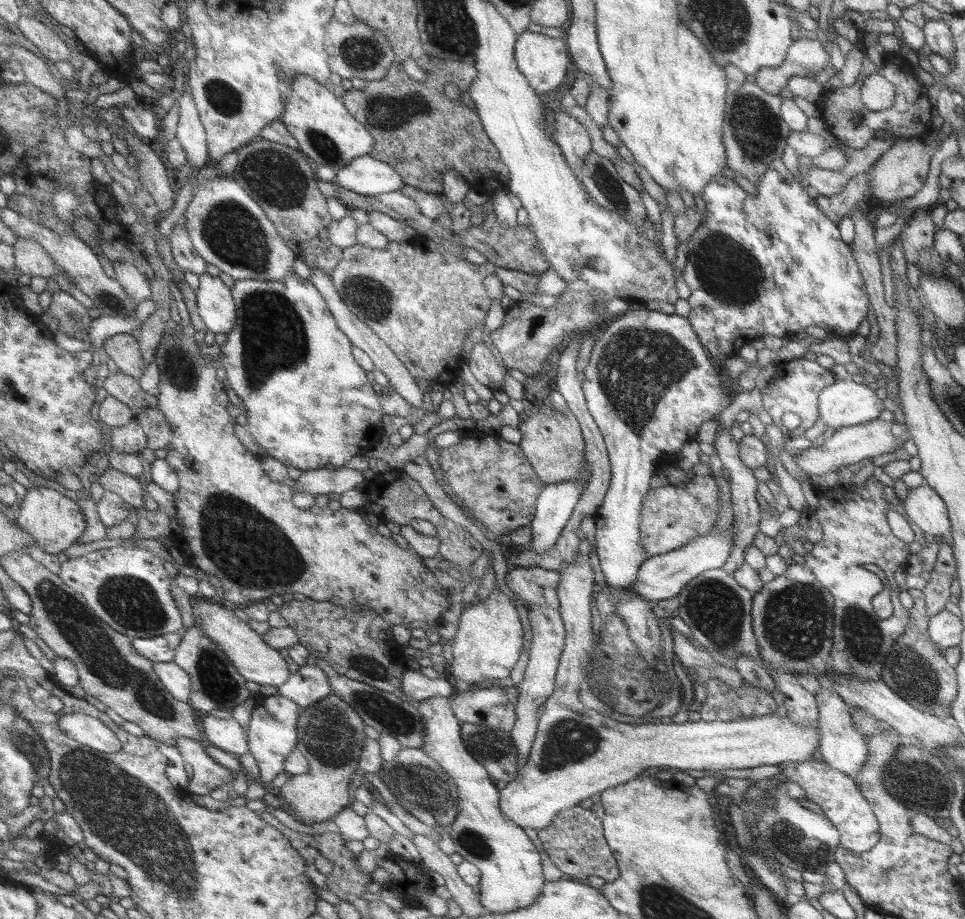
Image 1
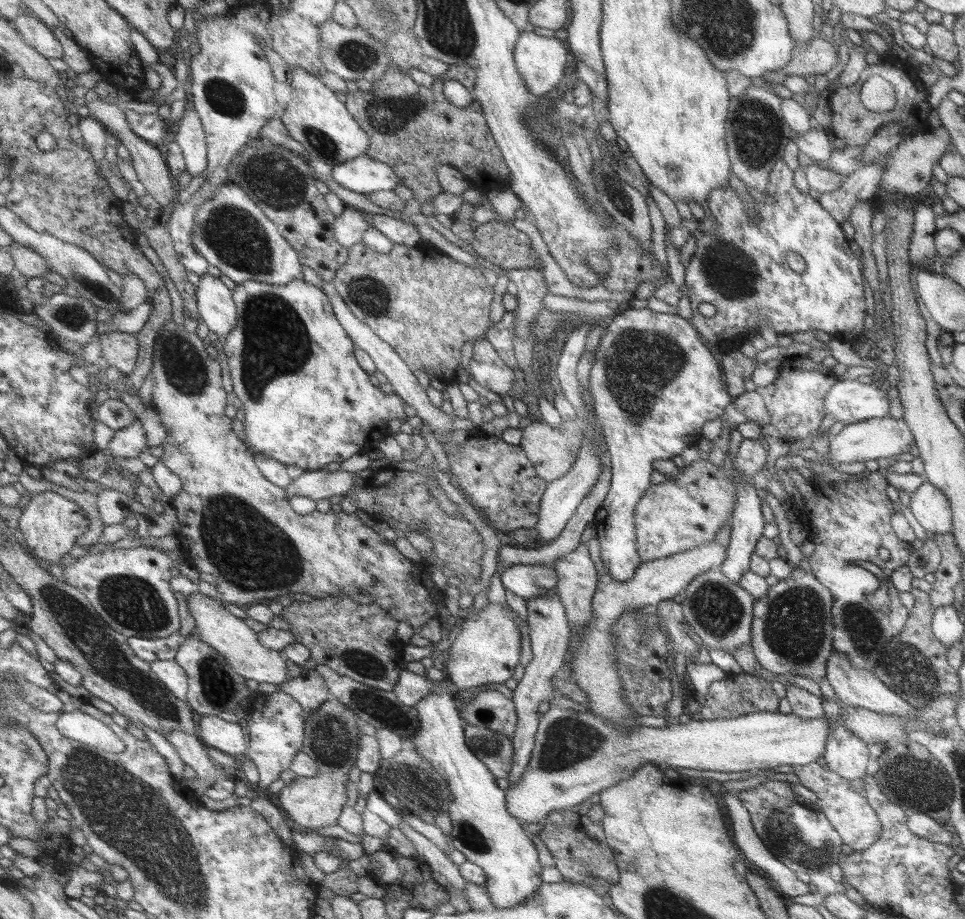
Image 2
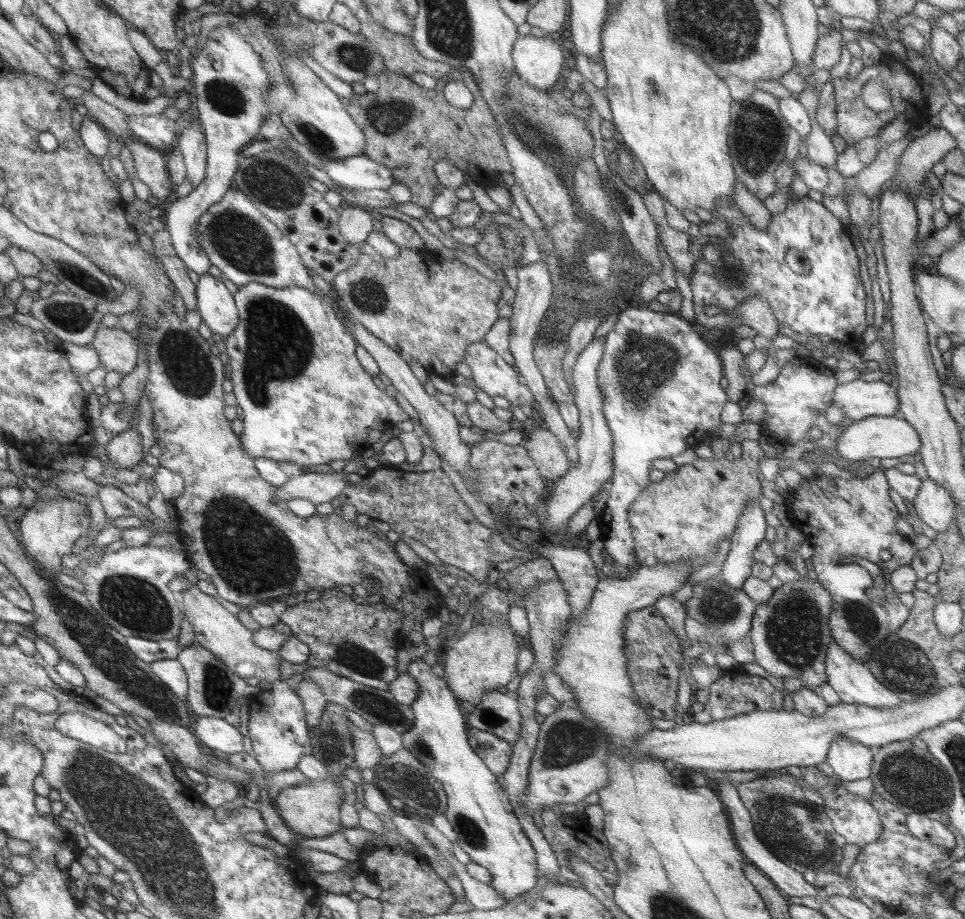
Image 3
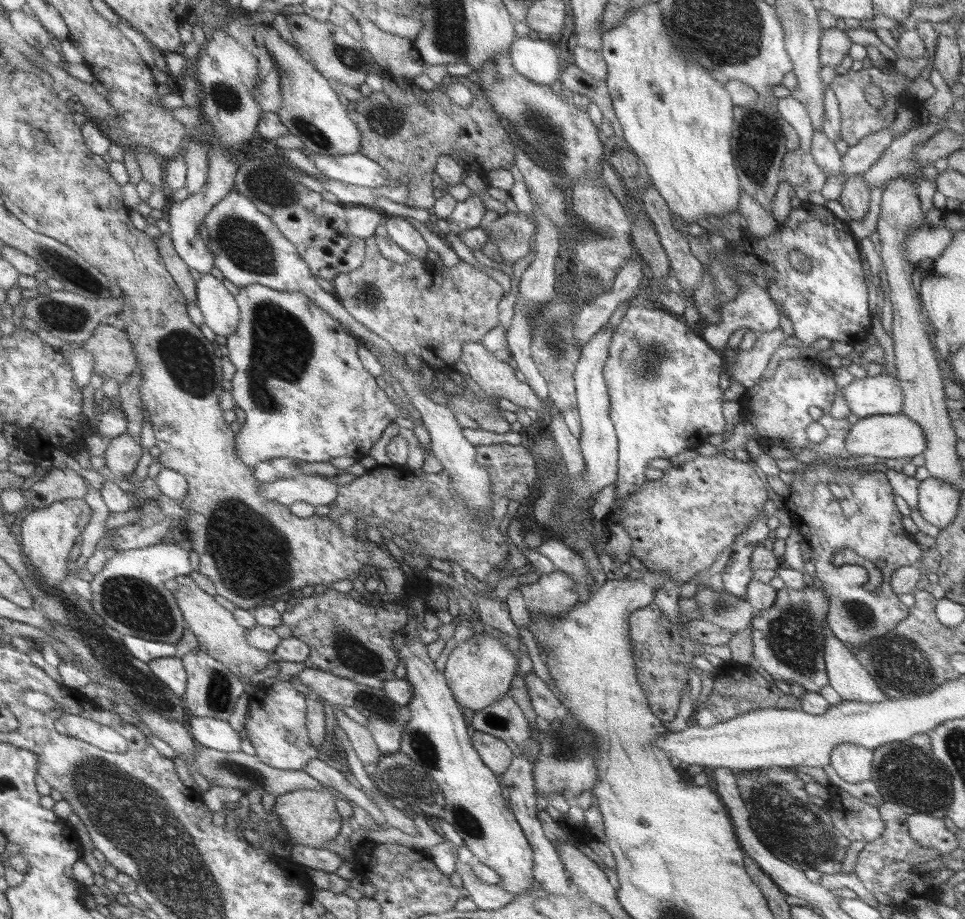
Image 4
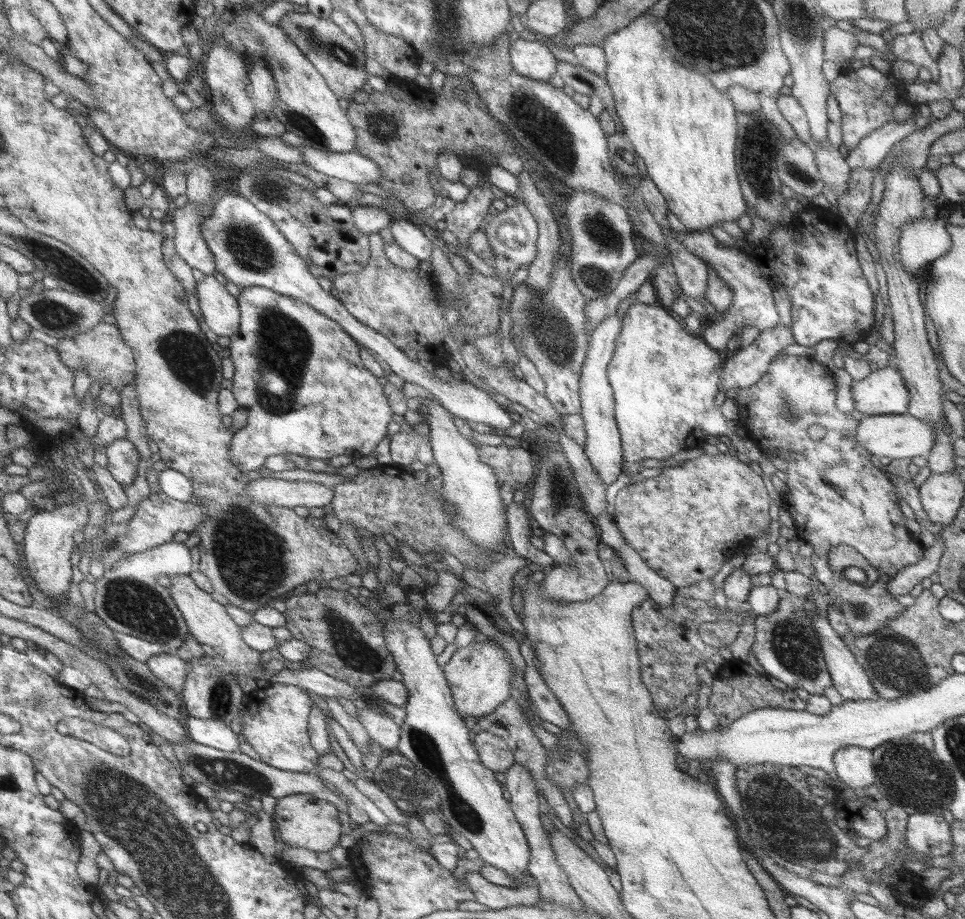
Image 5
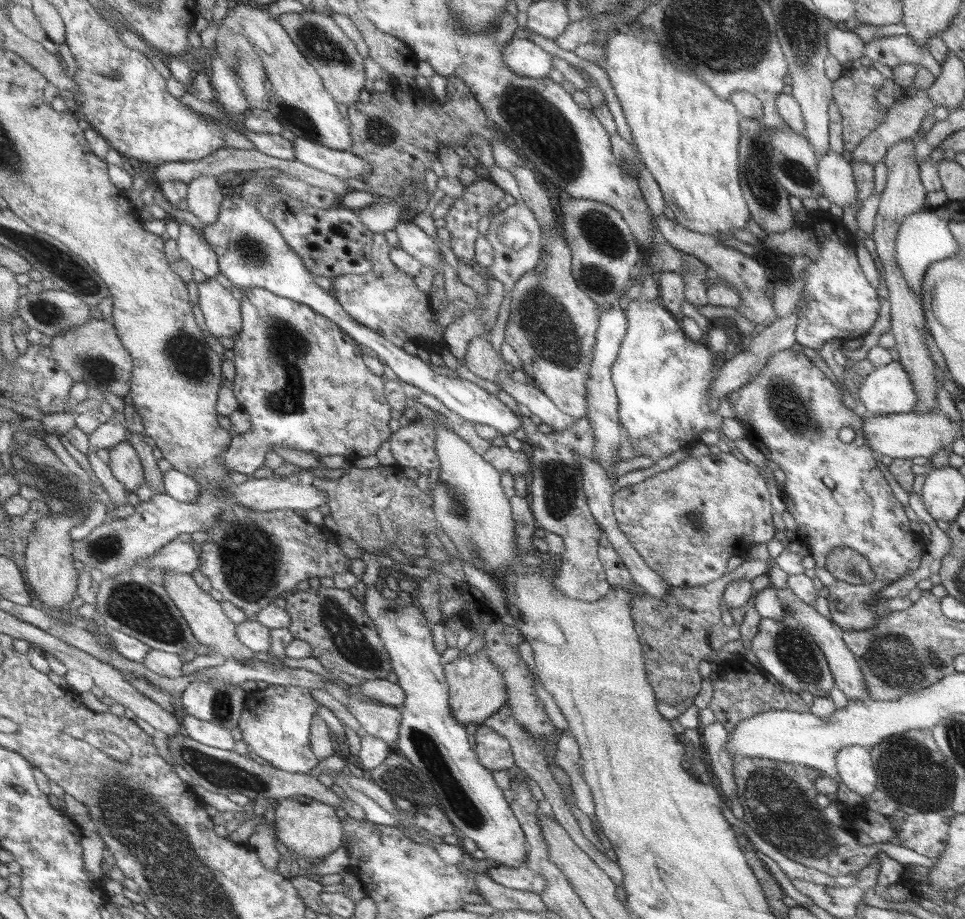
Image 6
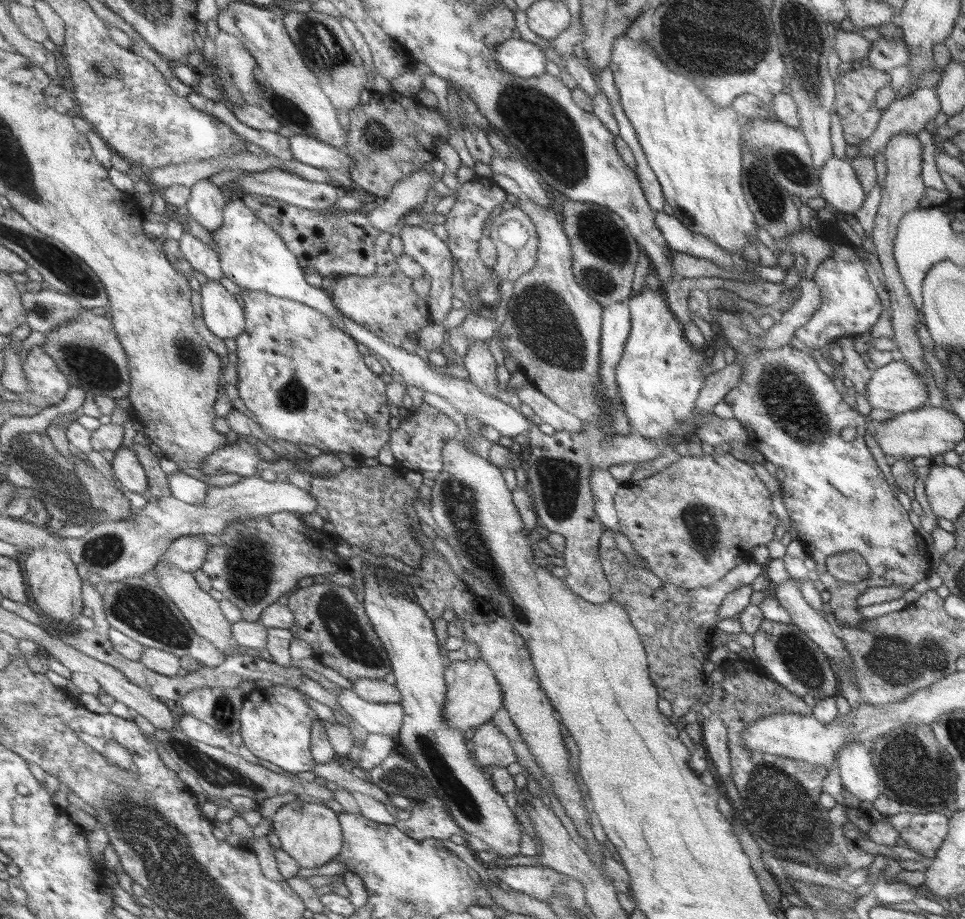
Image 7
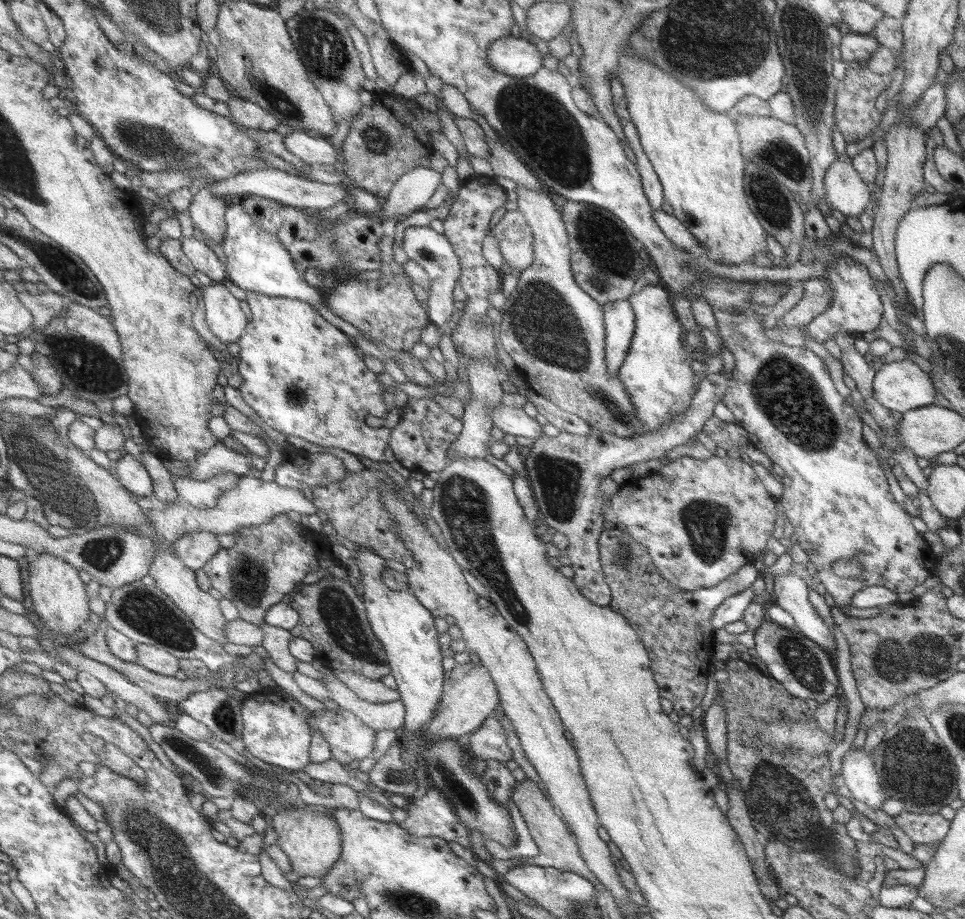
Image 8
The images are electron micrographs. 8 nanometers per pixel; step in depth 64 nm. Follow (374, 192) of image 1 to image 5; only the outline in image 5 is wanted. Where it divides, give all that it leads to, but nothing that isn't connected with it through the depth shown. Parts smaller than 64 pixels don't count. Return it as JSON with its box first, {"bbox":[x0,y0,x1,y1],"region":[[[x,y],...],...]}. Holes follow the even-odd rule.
{"bbox":[301,144,381,185],"region":[[[309,144],[301,146],[305,165],[327,176],[353,182],[355,185],[377,184],[381,178],[379,166],[359,152],[327,152]]]}

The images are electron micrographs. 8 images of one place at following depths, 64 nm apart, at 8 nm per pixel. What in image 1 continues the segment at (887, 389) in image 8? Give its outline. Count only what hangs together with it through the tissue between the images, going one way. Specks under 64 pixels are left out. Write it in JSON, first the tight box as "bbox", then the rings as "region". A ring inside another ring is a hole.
{"bbox":[817,377,886,429],"region":[[[848,377],[835,378],[818,394],[817,420],[821,420],[826,429],[861,425],[886,416],[881,401],[864,382],[855,383]]]}

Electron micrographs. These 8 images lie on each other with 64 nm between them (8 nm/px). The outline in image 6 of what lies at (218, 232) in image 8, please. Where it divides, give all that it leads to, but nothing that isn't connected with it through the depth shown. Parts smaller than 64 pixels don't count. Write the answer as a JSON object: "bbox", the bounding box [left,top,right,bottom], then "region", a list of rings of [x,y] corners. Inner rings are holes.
{"bbox":[187,176,225,227],"region":[[[201,176],[189,184],[187,210],[193,213],[199,221],[209,227],[219,221],[221,203],[225,198],[225,186],[219,178]]]}

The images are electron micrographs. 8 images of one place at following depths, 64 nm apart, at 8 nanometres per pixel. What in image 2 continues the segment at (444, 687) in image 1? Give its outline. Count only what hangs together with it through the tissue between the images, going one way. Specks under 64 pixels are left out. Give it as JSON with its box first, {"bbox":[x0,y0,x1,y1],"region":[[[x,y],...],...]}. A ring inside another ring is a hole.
{"bbox":[394,668,452,707],"region":[[[405,668],[400,675],[400,681],[397,682],[396,689],[394,690],[397,699],[405,706],[415,707],[417,703],[421,703],[425,696],[431,694],[431,690],[435,690],[437,686],[441,686],[443,690],[452,690],[449,682],[445,679],[441,682],[433,682],[429,678]]]}

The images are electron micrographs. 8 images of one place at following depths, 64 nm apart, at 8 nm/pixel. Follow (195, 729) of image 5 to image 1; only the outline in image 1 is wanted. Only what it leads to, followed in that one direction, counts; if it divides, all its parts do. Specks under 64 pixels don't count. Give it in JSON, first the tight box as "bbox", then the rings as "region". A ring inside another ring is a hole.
{"bbox":[202,715,249,758],"region":[[[207,715],[202,723],[204,738],[208,744],[236,758],[249,753],[247,731],[237,720]]]}

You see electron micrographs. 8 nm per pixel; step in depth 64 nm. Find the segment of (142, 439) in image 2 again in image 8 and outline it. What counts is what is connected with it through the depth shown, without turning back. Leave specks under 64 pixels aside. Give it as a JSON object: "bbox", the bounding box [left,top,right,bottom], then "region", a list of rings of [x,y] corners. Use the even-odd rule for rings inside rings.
{"bbox":[114,453,154,499],"region":[[[126,453],[116,462],[114,473],[121,484],[134,495],[153,499],[154,484],[147,467]]]}

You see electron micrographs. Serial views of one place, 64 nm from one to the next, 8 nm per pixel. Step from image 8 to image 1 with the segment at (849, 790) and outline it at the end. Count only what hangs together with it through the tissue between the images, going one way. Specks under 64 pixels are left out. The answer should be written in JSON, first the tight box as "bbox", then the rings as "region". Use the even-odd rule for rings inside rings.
{"bbox":[813,688,867,778],"region":[[[819,688],[813,698],[818,710],[815,726],[818,730],[817,751],[821,755],[821,760],[829,768],[853,778],[865,763],[867,746],[865,746],[862,734],[857,732],[856,726],[850,717],[851,708],[845,705],[832,690]]]}

